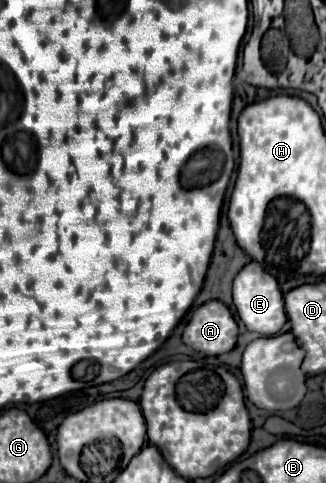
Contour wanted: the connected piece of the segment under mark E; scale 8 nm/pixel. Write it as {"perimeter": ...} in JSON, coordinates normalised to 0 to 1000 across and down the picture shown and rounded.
{"perimeter":[[[767,542],[736,559],[736,567],[718,580],[712,613],[718,613],[718,634],[730,642],[730,654],[736,654],[736,663],[748,667],[748,675],[767,687],[791,687],[798,696],[847,696],[865,683],[865,675],[877,671],[877,663],[883,663],[877,646],[871,646],[865,600],[859,600],[847,576],[834,576],[785,542]]]}

